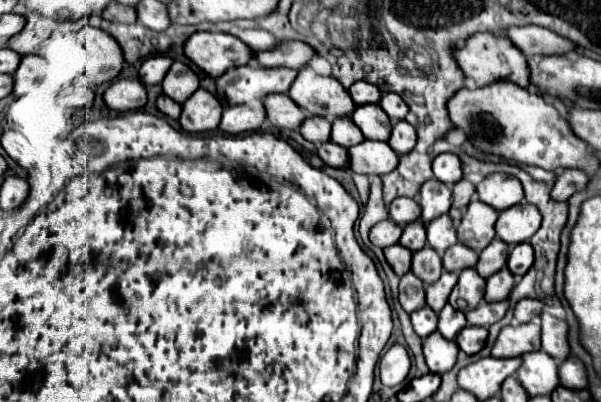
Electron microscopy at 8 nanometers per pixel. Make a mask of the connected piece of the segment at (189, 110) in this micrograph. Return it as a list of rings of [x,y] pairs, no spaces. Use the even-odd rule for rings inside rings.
[[[197,89],[181,107],[183,107],[183,113],[179,117],[179,123],[183,131],[205,133],[205,131],[217,129],[219,115],[223,109],[217,97],[213,97],[209,91]]]

